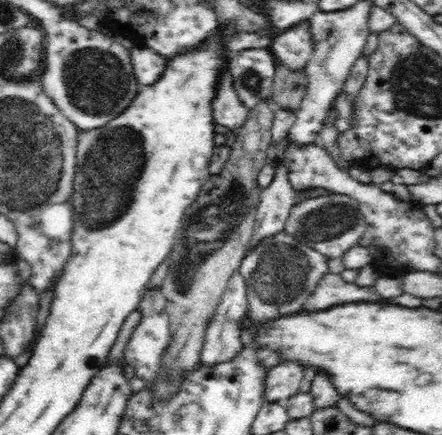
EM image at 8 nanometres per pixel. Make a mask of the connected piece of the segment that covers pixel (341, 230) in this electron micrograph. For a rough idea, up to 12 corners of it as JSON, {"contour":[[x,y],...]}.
{"contour":[[356,199],[297,203],[285,232],[328,260],[358,246],[366,222]]}

